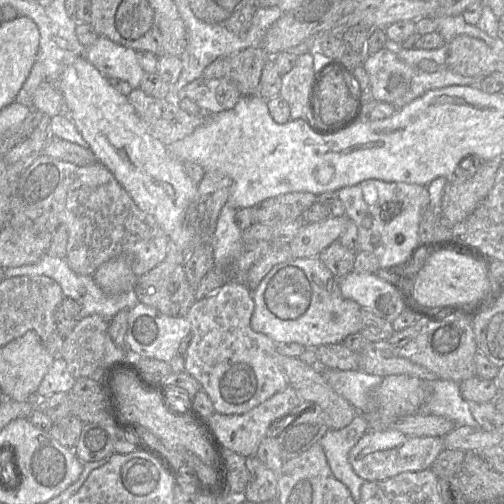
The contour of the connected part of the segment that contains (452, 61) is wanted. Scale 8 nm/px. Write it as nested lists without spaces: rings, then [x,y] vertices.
[[[462,34],[449,42],[446,65],[457,74],[484,78],[496,71],[496,53],[483,40]]]

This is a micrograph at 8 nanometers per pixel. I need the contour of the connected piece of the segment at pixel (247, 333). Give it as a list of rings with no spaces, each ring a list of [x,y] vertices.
[[[231,281],[203,299],[196,300],[186,315],[191,324],[192,340],[186,351],[185,371],[201,384],[217,413],[246,413],[288,386],[288,380],[277,364],[276,343],[267,335],[254,331],[250,325],[254,306],[252,291],[247,285]]]

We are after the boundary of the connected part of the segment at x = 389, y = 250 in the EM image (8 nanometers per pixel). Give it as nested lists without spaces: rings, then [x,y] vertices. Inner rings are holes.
[[[368,179],[341,188],[337,197],[343,202],[348,219],[358,227],[359,250],[374,254],[382,269],[399,270],[410,265],[425,243],[420,242],[418,229],[422,211],[430,203],[426,186]]]

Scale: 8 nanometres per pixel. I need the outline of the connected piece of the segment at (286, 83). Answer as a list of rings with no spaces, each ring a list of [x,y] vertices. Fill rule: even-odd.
[[[304,53],[298,56],[294,67],[282,75],[279,96],[290,106],[290,120],[303,119],[309,124],[308,97],[315,73],[313,54]]]

